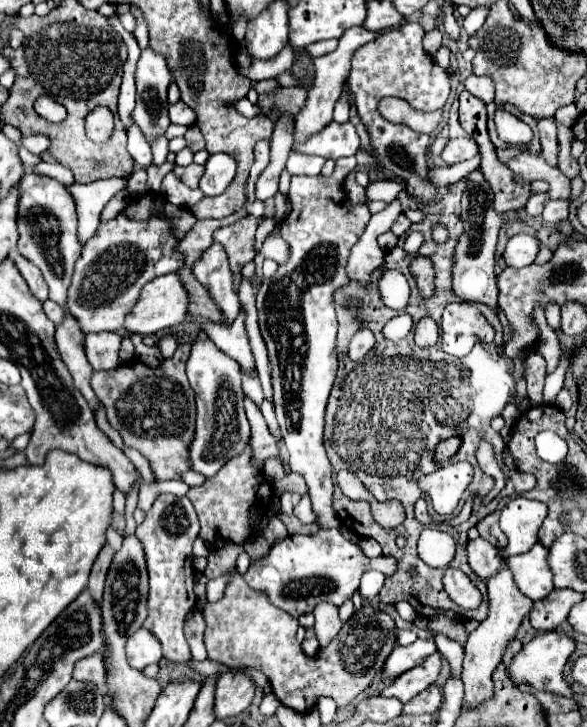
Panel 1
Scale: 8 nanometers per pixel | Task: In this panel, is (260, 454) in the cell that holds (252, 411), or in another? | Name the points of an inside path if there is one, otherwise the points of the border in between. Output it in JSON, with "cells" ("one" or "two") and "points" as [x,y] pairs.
{"cells":"one","points":[[258,433]]}

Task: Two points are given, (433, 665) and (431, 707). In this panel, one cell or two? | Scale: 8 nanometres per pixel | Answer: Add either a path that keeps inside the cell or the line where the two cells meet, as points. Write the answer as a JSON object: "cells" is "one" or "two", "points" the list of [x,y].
{"cells":"two","points":[[404,705],[409,703],[416,695],[422,693],[423,690],[435,684]]}

